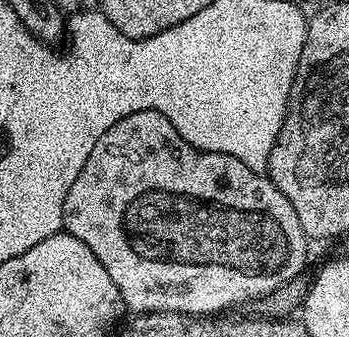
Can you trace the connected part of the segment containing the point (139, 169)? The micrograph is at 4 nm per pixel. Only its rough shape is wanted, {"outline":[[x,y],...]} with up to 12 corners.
{"outline":[[159,111],[101,133],[63,231],[124,308],[304,274],[289,197]]}

